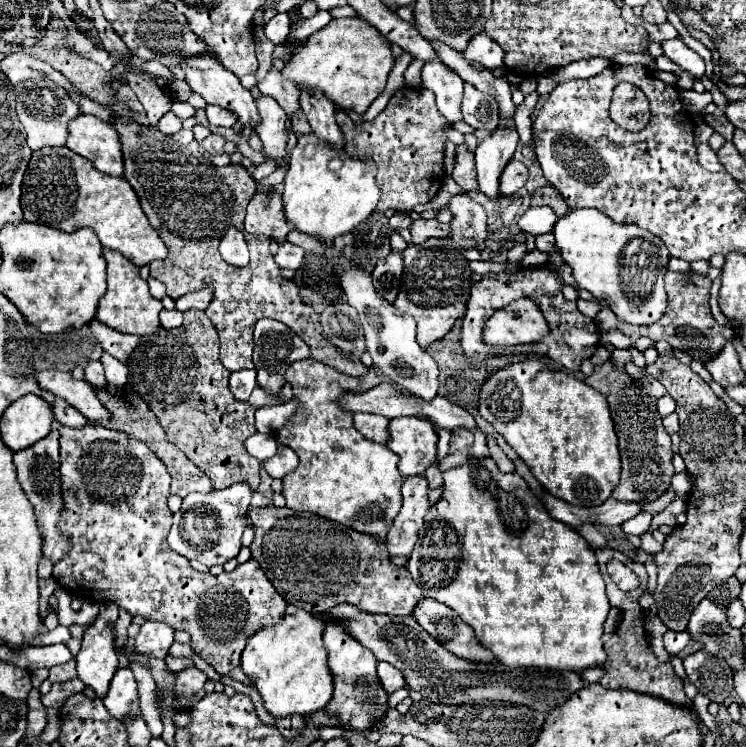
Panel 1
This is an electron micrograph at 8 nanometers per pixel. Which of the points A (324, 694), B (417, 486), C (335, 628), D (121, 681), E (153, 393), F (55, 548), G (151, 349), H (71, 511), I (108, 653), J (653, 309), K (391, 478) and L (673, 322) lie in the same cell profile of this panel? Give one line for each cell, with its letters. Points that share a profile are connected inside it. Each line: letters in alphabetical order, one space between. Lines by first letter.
A
B
C
D
E G
F
H
I
J
K
L

